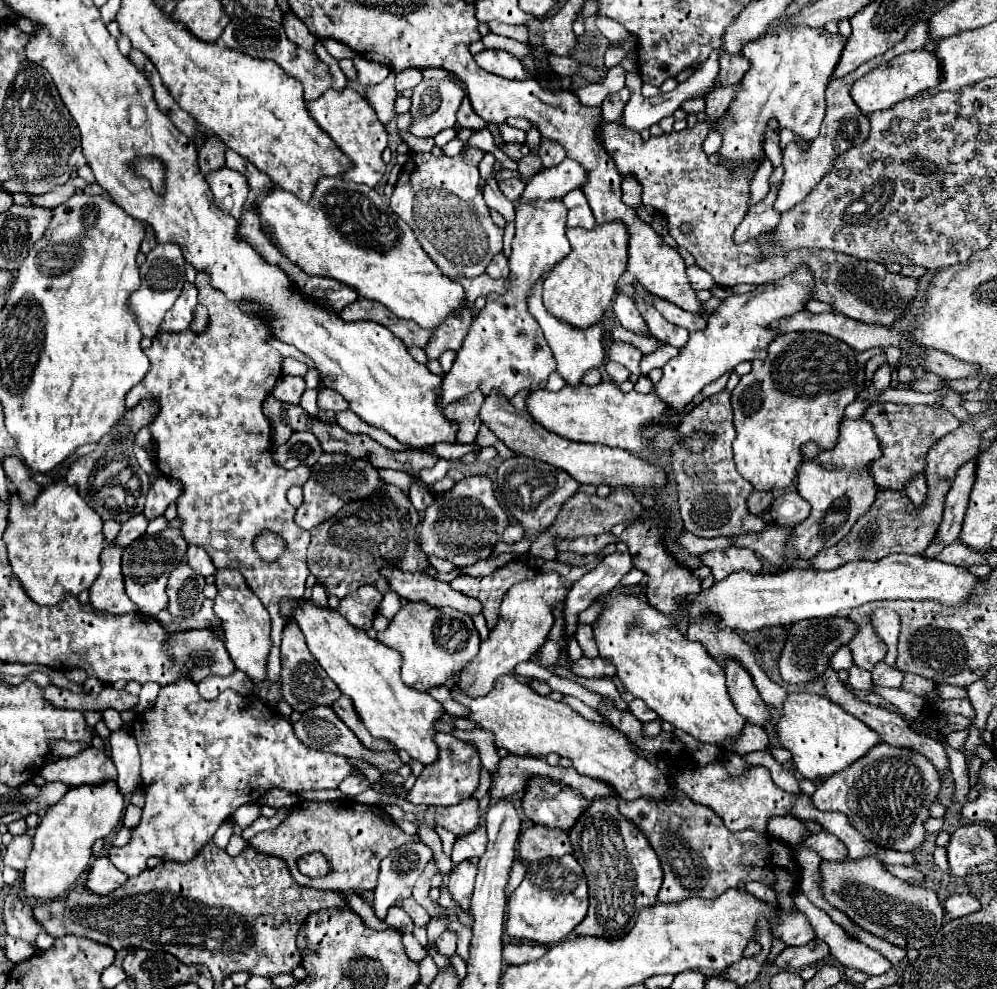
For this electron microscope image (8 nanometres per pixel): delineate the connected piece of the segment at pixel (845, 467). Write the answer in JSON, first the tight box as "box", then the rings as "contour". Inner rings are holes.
{"box":[788,417,882,569],"contour":[[[844,417],[840,421],[840,435],[836,447],[832,451],[822,451],[814,459],[802,463],[798,471],[798,493],[812,505],[812,511],[808,519],[794,527],[794,539],[788,543],[800,555],[800,561],[796,561],[794,567],[808,569],[808,559],[812,559],[822,547],[838,543],[850,531],[856,519],[862,517],[866,509],[874,503],[878,485],[868,473],[868,465],[878,457],[882,457],[882,451],[872,423],[864,421],[864,417]],[[830,465],[834,469],[828,469]]]}

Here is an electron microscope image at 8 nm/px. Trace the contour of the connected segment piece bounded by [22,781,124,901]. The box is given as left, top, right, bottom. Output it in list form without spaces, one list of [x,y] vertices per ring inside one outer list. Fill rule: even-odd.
[[[114,781],[96,787],[72,787],[62,801],[46,811],[34,831],[34,847],[26,861],[26,873],[22,881],[24,895],[34,901],[54,901],[66,897],[90,865],[94,841],[104,839],[118,827],[122,811],[124,797],[118,793]]]

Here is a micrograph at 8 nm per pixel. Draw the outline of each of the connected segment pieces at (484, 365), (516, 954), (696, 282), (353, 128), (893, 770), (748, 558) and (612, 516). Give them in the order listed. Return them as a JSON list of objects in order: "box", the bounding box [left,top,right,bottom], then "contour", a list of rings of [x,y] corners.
[{"box":[440,199,570,409],"contour":[[[552,199],[552,201],[536,201],[536,205],[534,203],[520,205],[520,209],[516,211],[516,235],[512,241],[512,253],[508,257],[508,267],[510,267],[510,277],[506,281],[508,289],[504,295],[498,295],[498,293],[486,295],[486,307],[476,315],[468,337],[464,339],[460,351],[456,353],[456,361],[450,373],[442,379],[442,401],[440,401],[442,409],[448,403],[478,389],[482,393],[498,391],[502,397],[512,399],[522,389],[534,391],[534,389],[546,387],[548,375],[556,371],[556,361],[548,343],[544,341],[540,325],[536,325],[536,319],[528,311],[528,297],[530,297],[532,285],[544,279],[550,273],[550,269],[570,253],[570,243],[564,235],[564,229],[566,229],[566,207],[562,201]]]},{"box":[504,943,548,965],"contour":[[[508,943],[504,945],[504,961],[508,965],[524,965],[528,961],[540,959],[548,947],[534,945],[534,943]]]},{"box":[686,265,714,291],"contour":[[[692,265],[686,269],[686,275],[688,275],[688,281],[692,285],[694,291],[700,291],[700,289],[712,289],[714,287],[714,279],[704,271],[700,269],[698,265]]]},{"box":[308,87,386,187],"contour":[[[350,87],[342,93],[328,89],[328,93],[308,103],[308,111],[314,117],[314,121],[334,139],[340,151],[352,161],[352,169],[344,173],[344,179],[376,187],[386,173],[386,165],[382,161],[382,151],[386,149],[386,129],[378,121],[370,103]]]},{"box":[812,743,940,851],"contour":[[[880,743],[848,769],[826,777],[812,795],[812,805],[820,811],[844,813],[852,827],[878,847],[914,851],[926,839],[924,821],[930,817],[930,805],[938,793],[940,775],[920,751]]]},{"box":[702,547,762,581],"contour":[[[740,547],[704,553],[702,561],[704,565],[712,569],[712,575],[716,581],[722,581],[726,575],[736,571],[750,571],[750,573],[762,571],[762,561],[756,557],[756,553],[752,553],[750,549],[740,549]]]},{"box":[532,489,644,561],"contour":[[[612,489],[612,493],[608,497],[598,497],[598,495],[588,495],[588,493],[574,493],[560,509],[552,529],[548,529],[548,533],[542,533],[534,545],[532,545],[532,555],[534,557],[542,557],[546,561],[556,559],[558,549],[554,545],[556,537],[562,539],[574,539],[580,535],[600,535],[600,533],[610,533],[610,529],[616,523],[632,523],[636,517],[640,517],[640,513],[644,511],[642,503],[636,501],[632,489]]]}]

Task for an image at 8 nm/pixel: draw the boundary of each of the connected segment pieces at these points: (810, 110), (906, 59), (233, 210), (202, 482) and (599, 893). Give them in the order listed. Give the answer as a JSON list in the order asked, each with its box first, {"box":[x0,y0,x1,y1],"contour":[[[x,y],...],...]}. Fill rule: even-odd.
[{"box":[716,13,846,173],"contour":[[[788,13],[784,19],[776,21],[772,29],[764,35],[764,39],[752,41],[742,49],[742,55],[750,59],[750,69],[744,73],[740,79],[740,89],[736,91],[732,105],[728,107],[726,115],[720,117],[716,123],[716,131],[722,135],[722,147],[718,151],[720,163],[728,165],[728,171],[734,173],[736,165],[754,161],[760,165],[764,159],[764,139],[766,139],[766,129],[772,119],[778,121],[778,131],[780,129],[790,129],[794,135],[802,139],[816,139],[820,133],[820,125],[824,119],[824,91],[830,83],[830,75],[834,73],[834,65],[840,61],[842,49],[846,45],[846,39],[836,33],[828,33],[822,29],[812,29],[812,27],[798,27],[798,29],[786,29],[786,23],[790,21],[792,13]]]},{"box":[850,49,940,115],"contour":[[[922,49],[922,51],[910,51],[910,53],[902,53],[900,57],[894,57],[886,63],[882,63],[880,67],[872,69],[870,73],[862,75],[850,89],[850,97],[854,99],[854,103],[860,107],[862,113],[870,115],[874,111],[880,109],[890,109],[892,105],[896,105],[898,101],[904,101],[908,97],[918,95],[924,89],[936,87],[940,83],[940,67],[936,61],[936,55]]]},{"box":[206,167,248,219],"contour":[[[224,167],[216,173],[208,173],[206,183],[210,185],[218,207],[224,209],[226,213],[230,213],[232,217],[240,219],[242,207],[244,207],[246,197],[248,197],[246,179],[240,173]]]},{"box":[126,273,314,681],"contour":[[[198,273],[196,277],[198,301],[210,309],[208,329],[204,333],[180,331],[180,333],[158,333],[152,339],[152,345],[144,349],[150,359],[150,369],[126,399],[126,407],[134,407],[142,399],[156,399],[160,403],[160,411],[156,419],[150,423],[152,439],[156,441],[156,465],[160,473],[166,477],[178,479],[184,485],[182,497],[176,501],[178,517],[184,521],[182,533],[188,545],[202,545],[216,569],[240,569],[252,593],[264,603],[266,611],[272,619],[272,653],[268,657],[268,677],[276,681],[280,677],[280,639],[286,621],[280,615],[280,601],[284,597],[302,597],[304,583],[308,573],[307,549],[310,545],[310,533],[300,529],[294,523],[294,507],[286,501],[286,491],[292,485],[304,485],[308,477],[314,473],[312,467],[300,465],[298,469],[282,469],[272,459],[272,431],[270,421],[262,413],[262,403],[274,389],[282,369],[282,355],[266,345],[268,331],[260,325],[258,315],[244,313],[232,301],[224,297],[218,289],[210,285],[210,277],[206,273]],[[270,531],[284,539],[286,551],[277,560],[278,565],[244,565],[250,559],[260,557],[254,549],[254,539],[260,533]]]},{"box":[568,799,662,937],"contour":[[[612,799],[590,803],[578,823],[568,831],[568,837],[590,887],[588,915],[574,929],[576,935],[624,937],[636,923],[640,907],[652,907],[656,903],[662,885],[662,867],[656,853],[638,827],[618,813]]]}]

